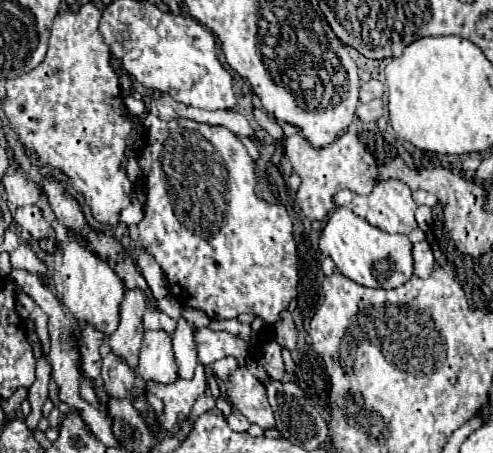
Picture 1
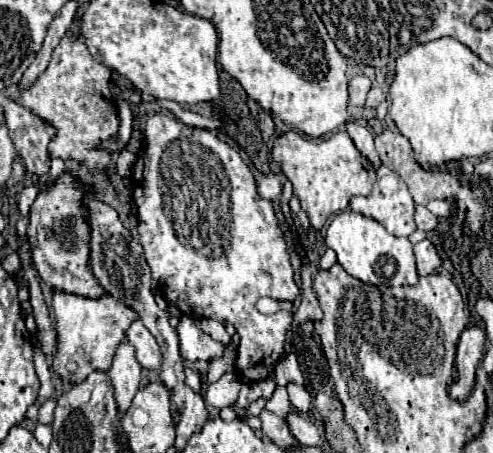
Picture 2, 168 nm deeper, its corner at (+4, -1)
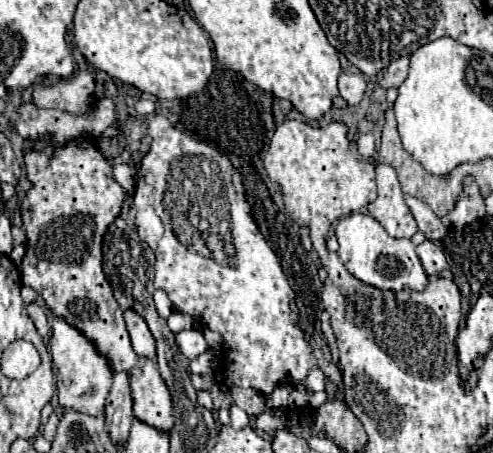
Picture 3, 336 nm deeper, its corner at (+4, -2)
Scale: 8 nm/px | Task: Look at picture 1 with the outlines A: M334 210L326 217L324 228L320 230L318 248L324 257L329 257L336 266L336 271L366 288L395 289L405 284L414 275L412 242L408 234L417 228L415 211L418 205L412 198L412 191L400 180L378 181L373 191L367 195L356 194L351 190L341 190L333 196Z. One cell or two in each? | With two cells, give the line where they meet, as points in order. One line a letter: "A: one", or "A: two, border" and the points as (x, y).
A: two, border (336, 207), (346, 207), (376, 227), (389, 233), (404, 233), (407, 235)

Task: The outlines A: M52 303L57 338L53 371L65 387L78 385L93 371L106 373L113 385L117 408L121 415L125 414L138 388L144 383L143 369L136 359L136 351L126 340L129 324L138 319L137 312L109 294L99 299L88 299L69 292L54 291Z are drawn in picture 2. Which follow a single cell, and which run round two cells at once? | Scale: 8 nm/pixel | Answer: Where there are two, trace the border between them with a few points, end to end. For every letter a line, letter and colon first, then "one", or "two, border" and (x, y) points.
A: two, border (126, 340), (116, 348), (106, 374)

